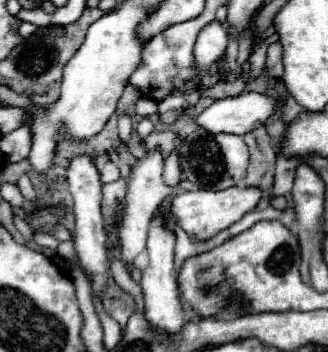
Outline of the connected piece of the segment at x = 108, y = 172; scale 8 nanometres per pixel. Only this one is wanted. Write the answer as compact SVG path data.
M105 163L105 167L103 167L103 171L101 171L101 181L103 183L111 183L111 181L117 181L121 175L119 175L119 169L117 169L117 165L115 163Z

